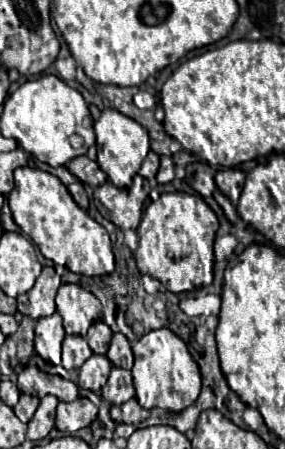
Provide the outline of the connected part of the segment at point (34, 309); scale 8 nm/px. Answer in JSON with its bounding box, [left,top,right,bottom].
[17,267,61,319]

